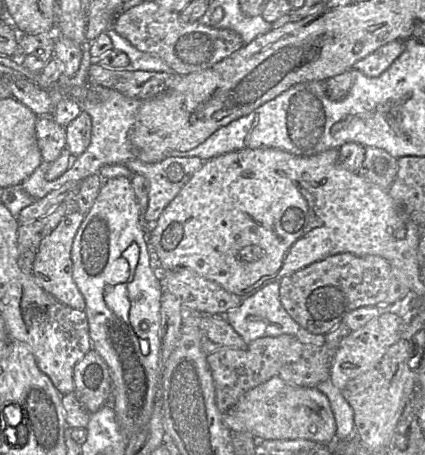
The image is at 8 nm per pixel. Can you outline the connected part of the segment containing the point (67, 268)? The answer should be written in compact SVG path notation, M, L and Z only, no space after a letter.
M70 210L50 235L39 246L33 262L33 276L36 282L55 299L77 310L85 310L85 299L73 279L72 245L85 215L79 210Z

